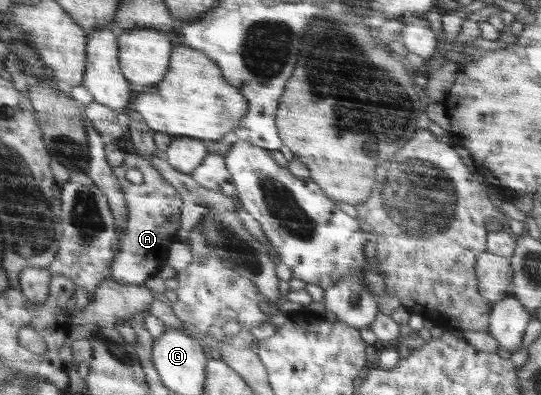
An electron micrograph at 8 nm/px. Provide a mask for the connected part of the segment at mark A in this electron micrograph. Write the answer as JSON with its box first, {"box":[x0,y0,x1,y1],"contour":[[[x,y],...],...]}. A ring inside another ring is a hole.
{"box":[110,144,182,285],"contour":[[[128,144],[129,148],[125,149],[124,164],[118,167],[112,167],[112,172],[118,177],[118,183],[122,187],[122,194],[126,199],[126,222],[124,226],[120,226],[121,233],[119,234],[120,249],[118,254],[114,256],[112,264],[110,264],[110,273],[112,280],[124,285],[143,285],[144,281],[150,277],[158,275],[159,266],[165,264],[168,255],[168,250],[173,242],[180,241],[179,235],[180,218],[182,200],[178,191],[168,184],[168,181],[162,176],[154,164],[150,164],[148,158],[140,156],[138,150],[132,147],[132,144]],[[134,168],[134,170],[140,170],[143,174],[143,182],[141,184],[134,184],[126,179],[126,172]]]}

